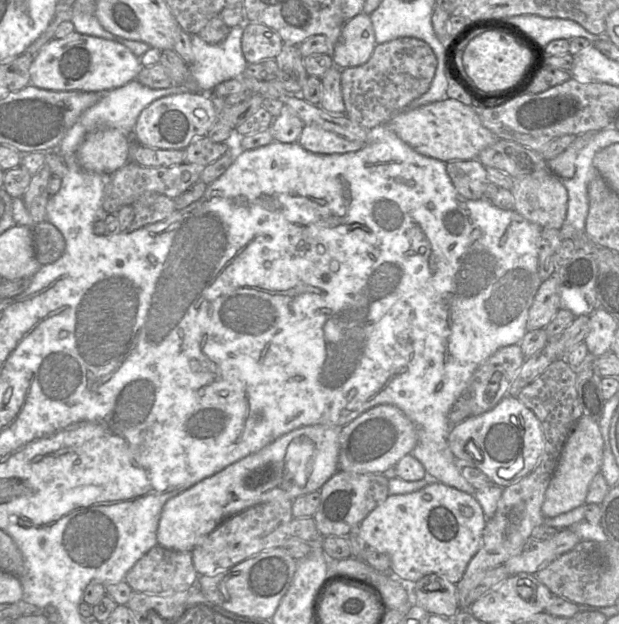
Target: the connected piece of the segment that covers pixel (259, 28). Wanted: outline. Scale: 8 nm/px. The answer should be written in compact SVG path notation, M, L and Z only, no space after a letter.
M251 23L244 29L241 48L248 63L275 59L284 42L278 32L264 24Z

